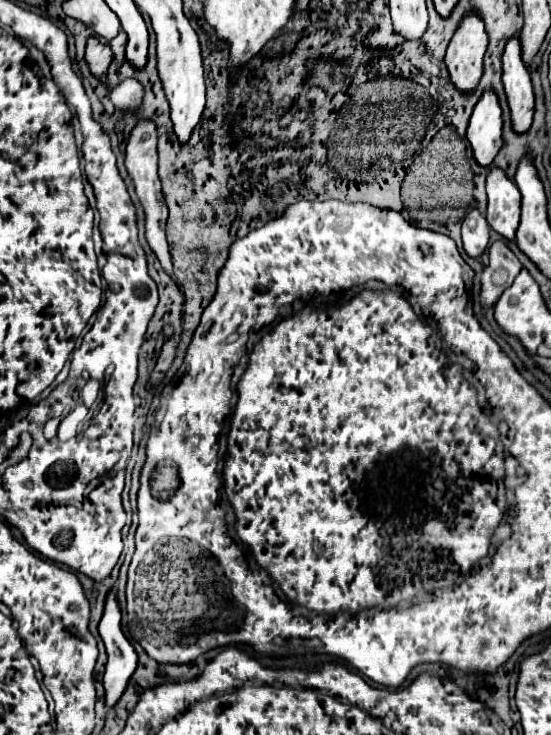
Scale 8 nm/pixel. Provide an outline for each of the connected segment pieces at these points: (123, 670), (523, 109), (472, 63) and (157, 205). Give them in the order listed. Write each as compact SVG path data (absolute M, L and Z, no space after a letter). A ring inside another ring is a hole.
M114 589L108 595L104 617L98 625L98 631L108 653L104 691L106 691L106 707L112 709L120 701L122 693L126 691L126 685L138 665L138 655L120 629L120 609L116 603Z
M514 35L504 49L502 55L502 81L508 97L508 105L512 111L512 123L516 131L526 131L532 123L534 113L534 91L530 69L522 61L522 47L518 45L518 35Z
M468 11L446 51L446 67L452 83L460 91L472 91L482 77L482 57L488 45L488 35L478 11Z
M140 117L138 125L134 125L134 129L130 131L130 137L128 137L126 169L128 169L130 177L134 179L136 195L140 197L140 203L144 205L144 211L146 211L146 239L150 243L150 247L156 251L166 273L172 275L172 259L170 259L170 253L168 253L166 237L164 237L168 209L166 209L166 203L164 203L164 197L162 197L162 185L160 185L160 179L158 179L158 149L156 149L156 143L158 143L158 133L156 133L154 121Z

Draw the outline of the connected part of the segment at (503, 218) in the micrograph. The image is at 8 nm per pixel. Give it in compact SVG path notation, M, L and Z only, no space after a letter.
M490 165L486 177L488 191L488 223L494 231L498 231L506 239L514 239L520 211L522 211L522 195L514 181L504 173L504 169Z

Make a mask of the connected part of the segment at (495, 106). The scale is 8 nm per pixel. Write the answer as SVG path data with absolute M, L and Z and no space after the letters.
M486 89L478 99L466 139L472 145L472 153L482 167L488 167L502 147L502 109L494 89Z

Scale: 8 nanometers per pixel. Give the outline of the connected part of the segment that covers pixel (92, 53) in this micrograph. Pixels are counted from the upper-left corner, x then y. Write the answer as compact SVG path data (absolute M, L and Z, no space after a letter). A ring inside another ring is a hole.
M94 35L88 39L88 43L86 43L86 63L92 71L92 75L102 83L106 83L106 69L110 67L112 57L114 57L114 53L112 53L112 49L106 41L102 41Z

